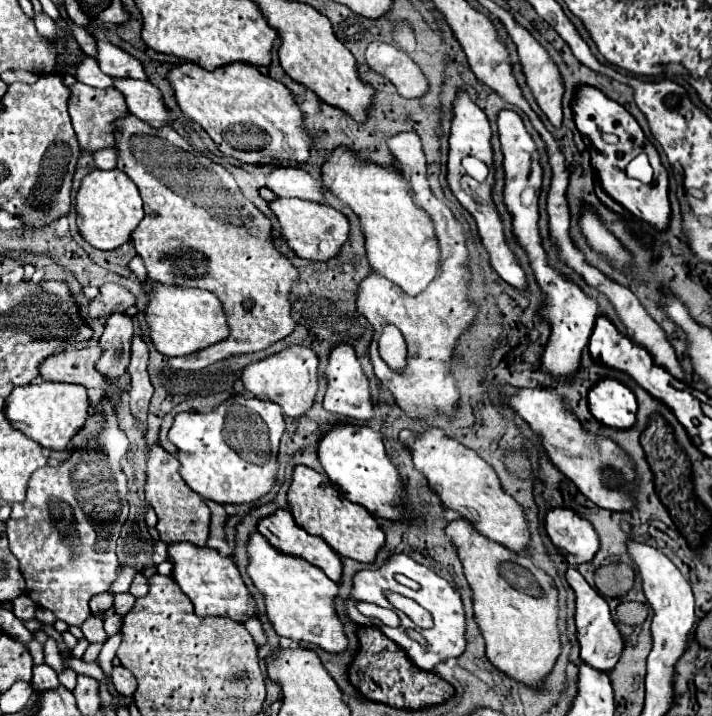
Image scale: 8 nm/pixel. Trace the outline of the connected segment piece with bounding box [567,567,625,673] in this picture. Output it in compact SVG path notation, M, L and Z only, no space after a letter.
M569 567L567 571L567 581L569 585L573 587L575 595L577 595L577 613L575 613L575 623L577 623L577 639L579 639L579 645L581 645L581 659L583 663L591 665L593 669L599 669L599 671L613 671L615 665L619 663L619 657L621 657L621 651L625 647L625 641L623 641L623 635L619 633L617 629L617 623L611 615L611 609L609 609L609 603L605 601L603 595L599 595L587 581L585 577L575 571L573 567Z

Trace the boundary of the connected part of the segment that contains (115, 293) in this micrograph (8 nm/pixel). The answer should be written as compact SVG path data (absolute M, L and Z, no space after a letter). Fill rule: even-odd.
M107 283L101 287L101 295L91 301L89 317L107 317L109 313L125 311L135 305L135 295L117 283Z

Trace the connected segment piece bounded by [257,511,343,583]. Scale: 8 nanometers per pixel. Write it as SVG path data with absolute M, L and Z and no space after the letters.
M275 511L273 515L261 519L257 529L273 547L277 547L277 551L301 557L313 563L315 567L323 569L325 575L335 583L341 581L341 557L335 551L331 551L331 547L321 537L313 537L305 529L301 529L289 511Z

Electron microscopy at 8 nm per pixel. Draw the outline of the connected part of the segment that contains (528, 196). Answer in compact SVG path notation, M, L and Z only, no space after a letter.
M501 111L499 119L499 139L503 145L505 155L505 205L513 213L513 229L519 243L527 249L531 257L531 267L535 271L535 263L541 263L541 249L543 239L539 239L539 195L541 195L541 181L543 181L543 167L539 149L527 131L523 119L515 111Z

